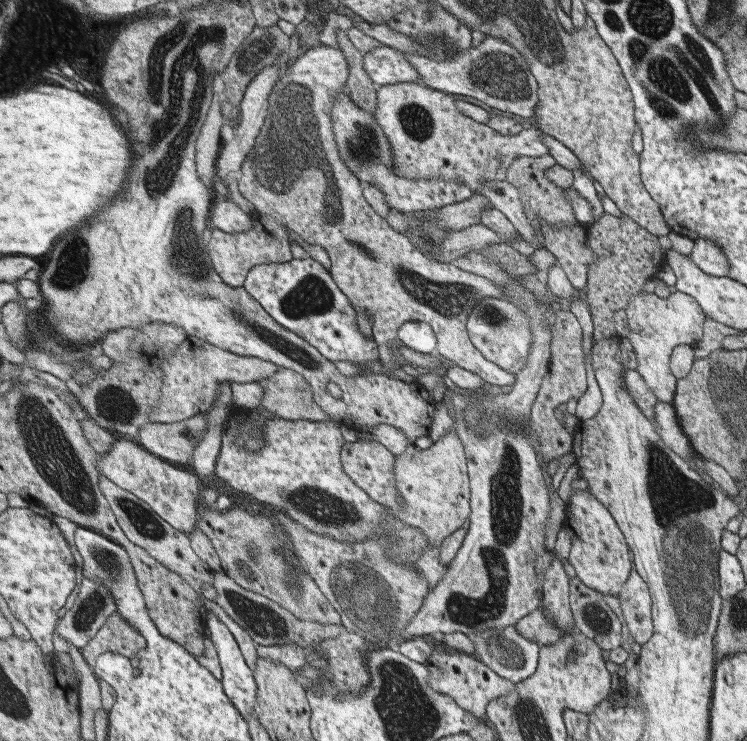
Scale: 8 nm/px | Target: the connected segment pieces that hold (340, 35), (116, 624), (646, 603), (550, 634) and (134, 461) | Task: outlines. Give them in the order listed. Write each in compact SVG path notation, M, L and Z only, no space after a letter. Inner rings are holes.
M338 30L336 32L336 47L338 47L345 55L347 62L350 63L350 80L348 81L347 92L360 108L364 111L375 114L378 107L378 96L376 91L378 85L368 76L363 65L364 52L354 47L349 40L346 31Z
M120 612L112 614L105 627L92 642L82 649L84 658L95 669L97 659L105 652L114 652L130 658L149 646L148 639L136 630Z
M632 572L627 585L616 594L622 608L622 618L630 630L632 638L638 644L646 644L654 634L652 618L652 598L646 582L638 572Z
M543 606L520 620L516 629L522 634L523 638L530 638L532 642L539 645L554 644L564 636L564 632L556 628L544 614Z
M119 437L114 443L110 454L104 455L100 460L102 475L116 482L121 488L138 495L148 502L157 514L160 514L176 529L187 532L189 535L198 529L200 521L200 478L192 472L180 470L158 456L149 452L136 440Z

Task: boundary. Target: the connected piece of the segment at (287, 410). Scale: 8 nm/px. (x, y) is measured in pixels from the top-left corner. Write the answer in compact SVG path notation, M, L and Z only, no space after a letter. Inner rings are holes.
M281 367L274 375L260 381L266 389L262 405L276 417L282 417L292 421L328 421L330 414L327 413L315 398L311 382L296 370Z

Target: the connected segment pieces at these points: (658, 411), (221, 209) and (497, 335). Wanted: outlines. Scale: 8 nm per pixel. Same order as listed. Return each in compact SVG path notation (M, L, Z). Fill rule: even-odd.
M658 401L655 406L655 418L651 418L654 422L655 429L663 438L663 442L682 459L692 458L690 450L688 450L689 439L683 432L682 426L677 419L675 407L671 403Z
M232 200L218 202L211 210L210 226L225 232L248 232L255 230L254 215L245 212Z
M482 298L476 306L473 306L467 326L470 340L477 349L500 368L516 375L528 363L527 358L533 341L531 322L528 316L511 302L504 298Z

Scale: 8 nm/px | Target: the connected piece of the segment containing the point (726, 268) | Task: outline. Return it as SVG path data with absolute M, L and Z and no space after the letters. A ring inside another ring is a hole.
M697 239L689 256L706 274L726 277L731 270L727 255L718 243L710 240Z

